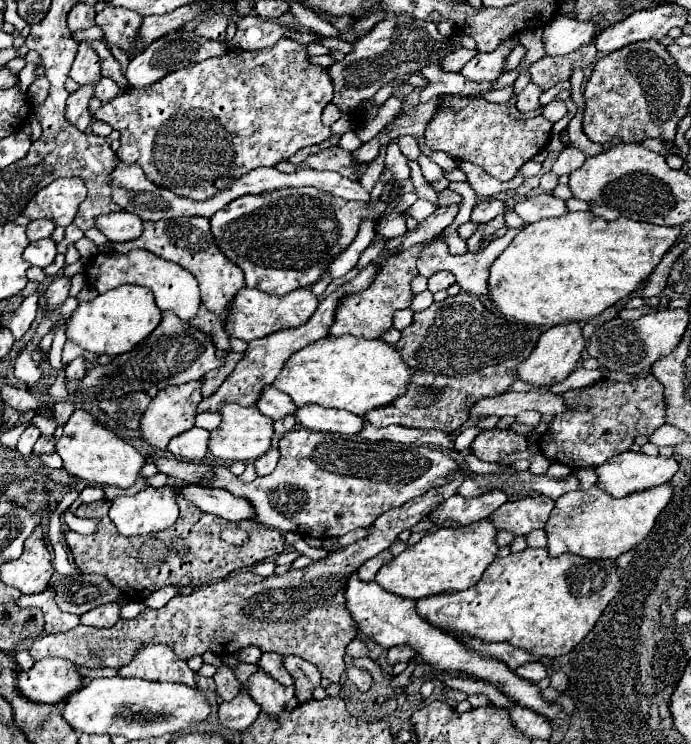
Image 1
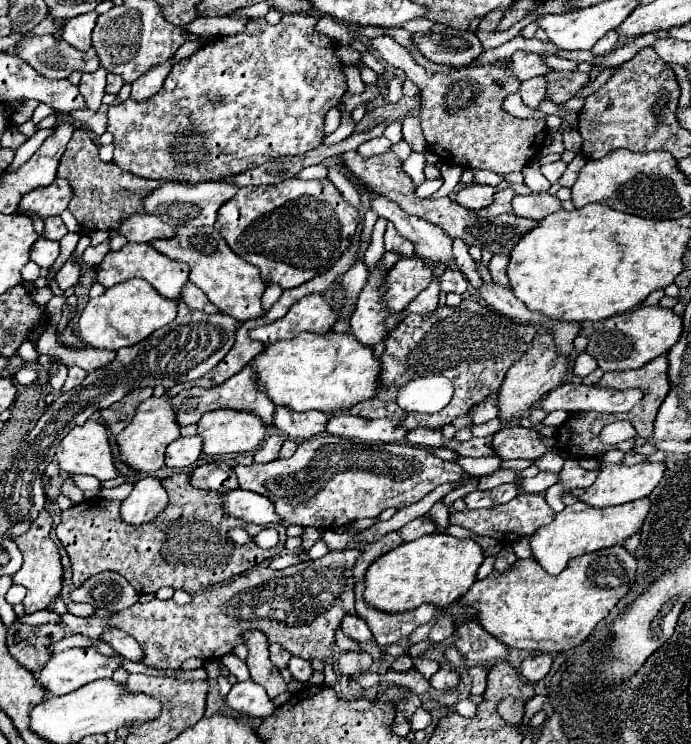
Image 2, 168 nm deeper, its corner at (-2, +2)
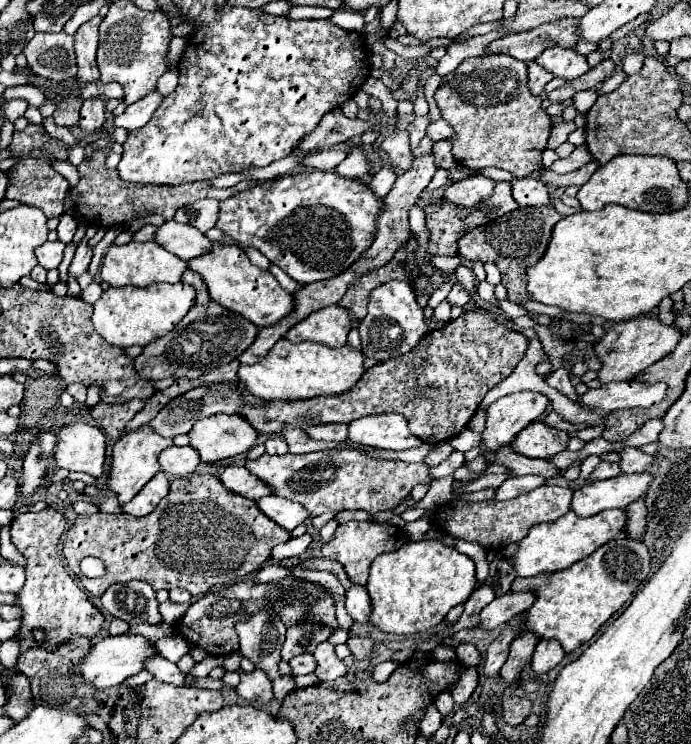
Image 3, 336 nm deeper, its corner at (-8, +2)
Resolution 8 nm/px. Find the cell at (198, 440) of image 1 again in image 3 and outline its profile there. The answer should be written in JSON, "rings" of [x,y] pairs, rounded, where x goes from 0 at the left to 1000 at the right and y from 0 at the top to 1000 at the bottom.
{"rings":[[[249,598],[229,612],[229,622],[237,636],[255,638],[255,641],[269,641],[284,633],[284,628],[289,622],[289,612],[275,598],[269,598],[269,601]]]}

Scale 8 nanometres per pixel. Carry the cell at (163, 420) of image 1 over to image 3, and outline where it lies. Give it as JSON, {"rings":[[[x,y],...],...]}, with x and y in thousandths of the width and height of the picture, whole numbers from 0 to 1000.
{"rings":[[[208,571],[205,577],[200,577],[194,582],[182,582],[168,593],[168,598],[162,603],[159,633],[153,641],[153,657],[168,665],[174,679],[182,679],[214,649],[214,644],[223,641],[226,633],[232,633],[229,612],[232,612],[232,606],[237,606],[246,598],[249,598],[249,590],[237,590],[229,582],[220,582],[220,577],[214,571]]]}

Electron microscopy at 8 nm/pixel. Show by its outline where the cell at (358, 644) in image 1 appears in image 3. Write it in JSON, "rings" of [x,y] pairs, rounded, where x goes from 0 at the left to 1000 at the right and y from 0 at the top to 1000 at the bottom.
{"rings":[[[509,786],[501,794],[501,819],[509,832],[515,832],[521,837],[533,835],[533,824],[538,824],[538,816],[535,816],[535,802],[533,802],[530,789]]]}

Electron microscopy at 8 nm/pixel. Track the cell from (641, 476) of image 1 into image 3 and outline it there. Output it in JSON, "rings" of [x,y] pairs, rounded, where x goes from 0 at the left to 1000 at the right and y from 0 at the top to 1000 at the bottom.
{"rings":[[[900,636],[877,647],[854,647],[831,660],[825,684],[836,695],[857,695],[877,684],[906,684],[926,665],[935,665],[941,647],[941,636]]]}

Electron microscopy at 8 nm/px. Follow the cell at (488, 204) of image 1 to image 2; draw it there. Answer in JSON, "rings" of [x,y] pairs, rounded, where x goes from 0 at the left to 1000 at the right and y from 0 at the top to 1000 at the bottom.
{"rings":[[[709,249],[671,251],[671,254],[666,254],[666,259],[660,265],[660,273],[666,273],[674,281],[683,281],[683,284],[700,281],[712,270],[715,270],[715,251],[709,251]]]}

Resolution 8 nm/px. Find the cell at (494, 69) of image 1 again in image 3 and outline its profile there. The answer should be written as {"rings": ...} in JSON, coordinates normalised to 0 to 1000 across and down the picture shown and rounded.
{"rings":[[[790,66],[776,85],[787,87],[787,93],[802,98],[802,103],[816,103],[822,109],[845,101],[854,93],[848,77],[825,66]]]}

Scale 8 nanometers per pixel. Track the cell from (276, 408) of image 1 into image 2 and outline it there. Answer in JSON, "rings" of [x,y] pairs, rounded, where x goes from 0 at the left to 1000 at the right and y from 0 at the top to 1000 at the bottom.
{"rings":[[[399,544],[399,555],[394,563],[394,571],[405,579],[411,579],[420,587],[449,590],[469,579],[469,571],[475,566],[475,558],[466,552],[423,552],[411,544]]]}

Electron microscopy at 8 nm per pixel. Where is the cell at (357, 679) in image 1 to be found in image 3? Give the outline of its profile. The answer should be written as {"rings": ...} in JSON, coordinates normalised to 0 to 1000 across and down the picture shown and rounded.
{"rings":[[[507,851],[507,856],[504,856],[501,867],[504,867],[504,872],[509,875],[512,886],[515,886],[515,888],[524,888],[524,886],[533,886],[533,883],[535,883],[538,870],[541,870],[541,862],[538,862],[538,859],[530,859],[530,856],[518,856],[518,853],[509,853],[509,851]]]}

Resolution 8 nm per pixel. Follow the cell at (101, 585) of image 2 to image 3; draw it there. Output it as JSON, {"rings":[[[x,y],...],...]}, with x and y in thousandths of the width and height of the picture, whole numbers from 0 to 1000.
{"rings":[[[211,781],[168,784],[148,800],[148,816],[177,835],[194,837],[234,837],[223,792]]]}

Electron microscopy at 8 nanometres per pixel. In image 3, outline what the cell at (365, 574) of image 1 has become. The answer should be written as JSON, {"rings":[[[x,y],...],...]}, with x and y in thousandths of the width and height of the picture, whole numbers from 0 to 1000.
{"rings":[[[504,700],[504,703],[489,706],[486,716],[480,719],[480,724],[466,733],[466,746],[472,751],[495,757],[495,762],[498,762],[498,767],[501,767],[501,773],[504,773],[504,778],[509,784],[530,786],[535,757],[547,746],[553,746],[553,743],[567,743],[567,741],[579,738],[588,727],[590,727],[590,716],[585,711],[579,711],[579,708],[564,706],[564,703],[541,703],[541,700],[518,703],[518,700]]]}

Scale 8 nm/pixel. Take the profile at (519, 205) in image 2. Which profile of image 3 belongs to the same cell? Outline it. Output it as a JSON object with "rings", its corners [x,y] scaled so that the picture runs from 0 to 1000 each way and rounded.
{"rings":[[[758,238],[741,243],[741,265],[755,278],[773,278],[773,276],[796,276],[793,251],[776,241],[776,238]]]}

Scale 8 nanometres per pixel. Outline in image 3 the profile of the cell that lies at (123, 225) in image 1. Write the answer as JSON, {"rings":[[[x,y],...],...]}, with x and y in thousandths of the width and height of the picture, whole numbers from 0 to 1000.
{"rings":[[[240,297],[234,305],[229,305],[226,327],[266,351],[307,337],[307,324],[295,313],[278,302],[263,302],[255,297]]]}

